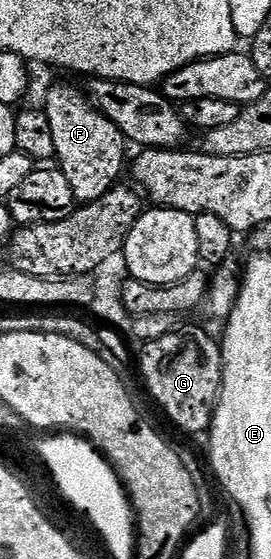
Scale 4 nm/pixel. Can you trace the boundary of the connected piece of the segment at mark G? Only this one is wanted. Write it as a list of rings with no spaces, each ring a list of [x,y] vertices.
[[[188,326],[185,330],[175,328],[160,339],[143,343],[140,354],[140,370],[144,373],[144,382],[156,402],[168,413],[168,418],[180,430],[188,434],[203,435],[212,425],[212,414],[216,410],[216,401],[220,398],[220,381],[224,378],[224,356],[222,346],[204,330]]]

